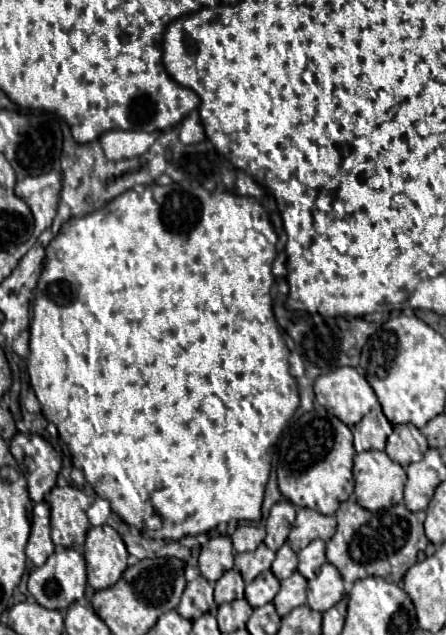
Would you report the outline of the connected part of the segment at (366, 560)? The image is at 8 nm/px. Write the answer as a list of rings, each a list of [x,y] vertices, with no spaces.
[[[349,497],[341,503],[335,517],[339,525],[337,533],[327,543],[327,561],[337,567],[347,583],[355,583],[357,579],[371,575],[399,583],[407,569],[415,565],[419,551],[423,551],[429,543],[423,531],[425,511],[413,513],[403,503],[381,511],[367,511],[357,505],[355,497]]]

